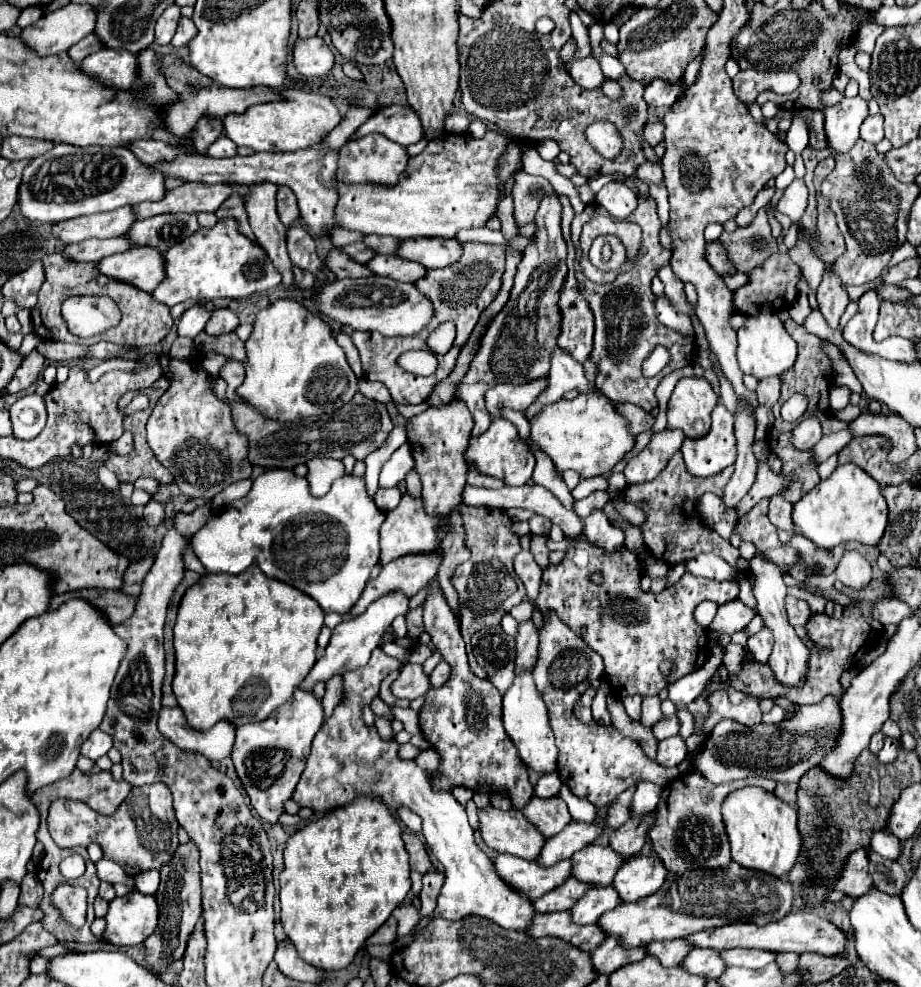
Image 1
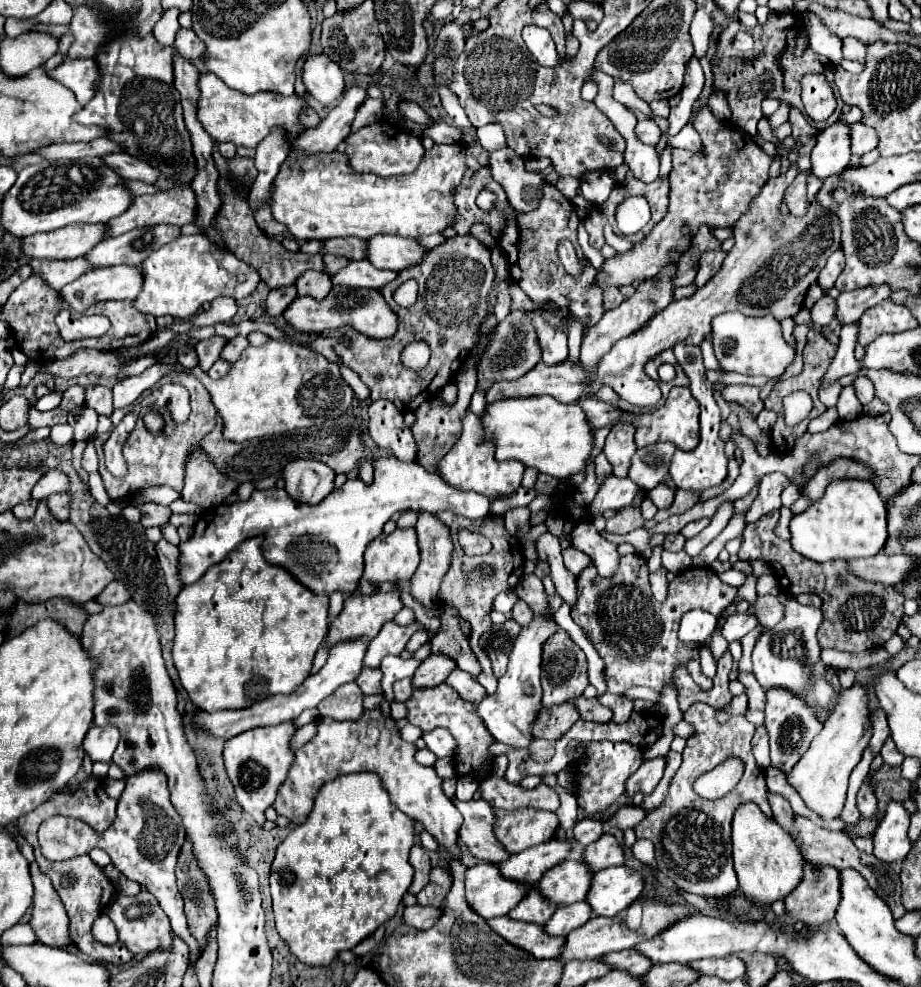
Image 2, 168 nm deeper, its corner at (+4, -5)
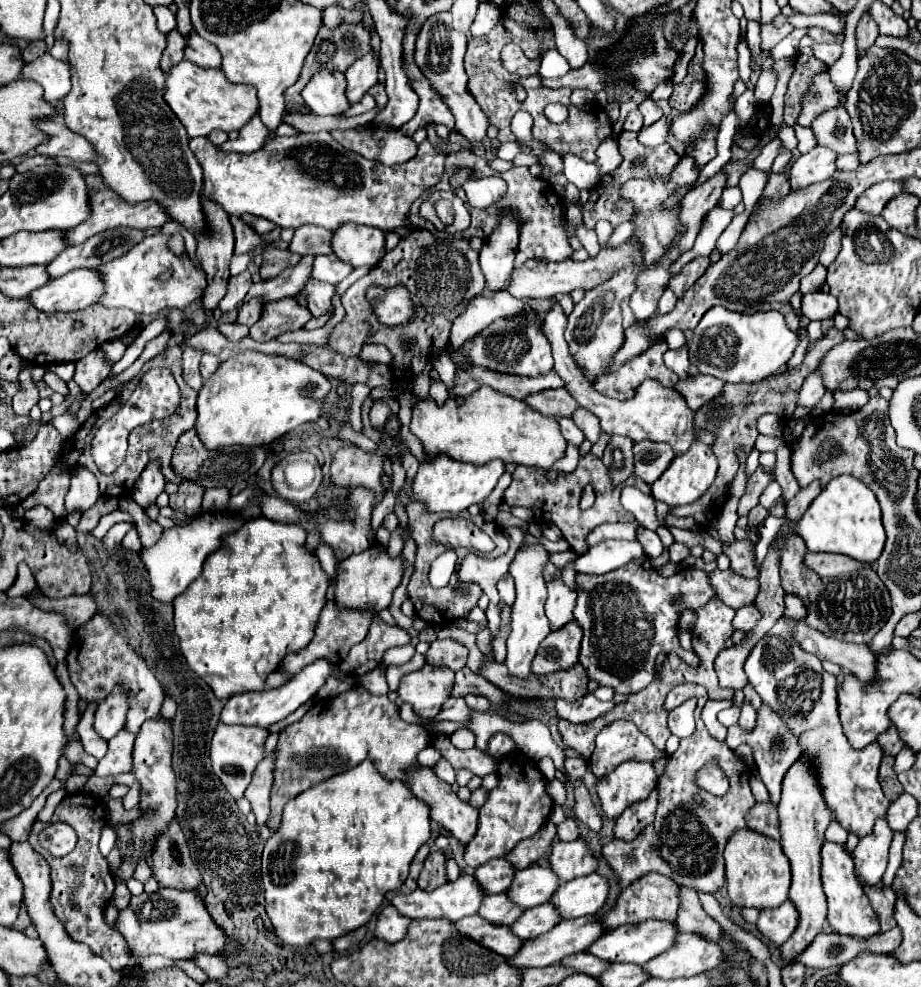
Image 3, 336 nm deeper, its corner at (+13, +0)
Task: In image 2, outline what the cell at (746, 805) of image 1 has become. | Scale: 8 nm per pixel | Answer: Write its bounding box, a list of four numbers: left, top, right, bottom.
[732,804,804,906]

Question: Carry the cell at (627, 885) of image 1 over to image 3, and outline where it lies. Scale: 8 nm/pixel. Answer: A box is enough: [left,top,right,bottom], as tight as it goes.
[551,873,609,919]

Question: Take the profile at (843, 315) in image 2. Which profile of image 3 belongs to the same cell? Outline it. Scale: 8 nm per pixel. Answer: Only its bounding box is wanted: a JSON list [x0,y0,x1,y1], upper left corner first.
[801,291,837,321]

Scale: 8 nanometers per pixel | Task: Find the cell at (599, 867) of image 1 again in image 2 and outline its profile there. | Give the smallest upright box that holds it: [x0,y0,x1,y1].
[538,860,592,904]

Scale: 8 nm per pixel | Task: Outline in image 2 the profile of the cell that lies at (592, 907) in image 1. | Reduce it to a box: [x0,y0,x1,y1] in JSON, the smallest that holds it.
[544,902,592,936]

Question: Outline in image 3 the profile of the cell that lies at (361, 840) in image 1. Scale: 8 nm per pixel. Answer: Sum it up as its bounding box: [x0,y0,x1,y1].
[261,761,431,947]

